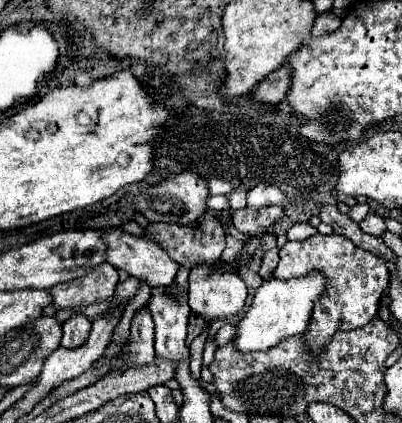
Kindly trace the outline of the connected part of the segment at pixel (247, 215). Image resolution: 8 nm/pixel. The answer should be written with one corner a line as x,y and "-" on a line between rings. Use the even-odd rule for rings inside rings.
266,207
266,209
240,209
232,213
232,223
234,227
244,233
244,235
258,235
264,231
272,231
276,227
276,223
284,217
284,209
282,207

